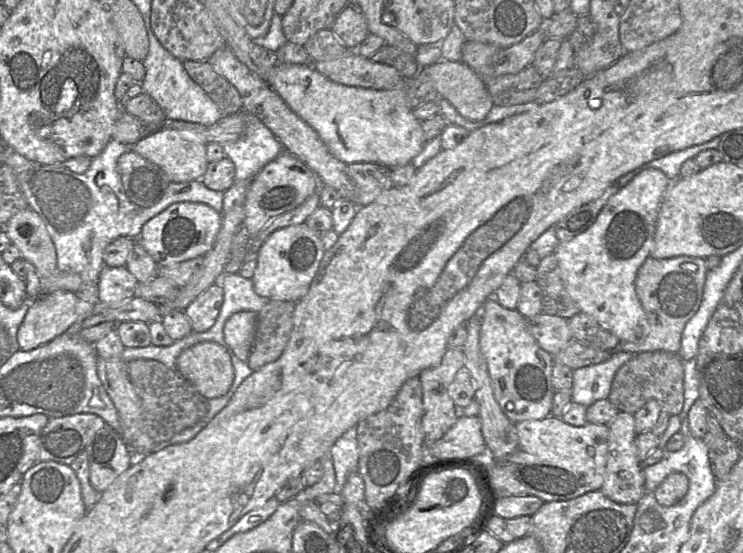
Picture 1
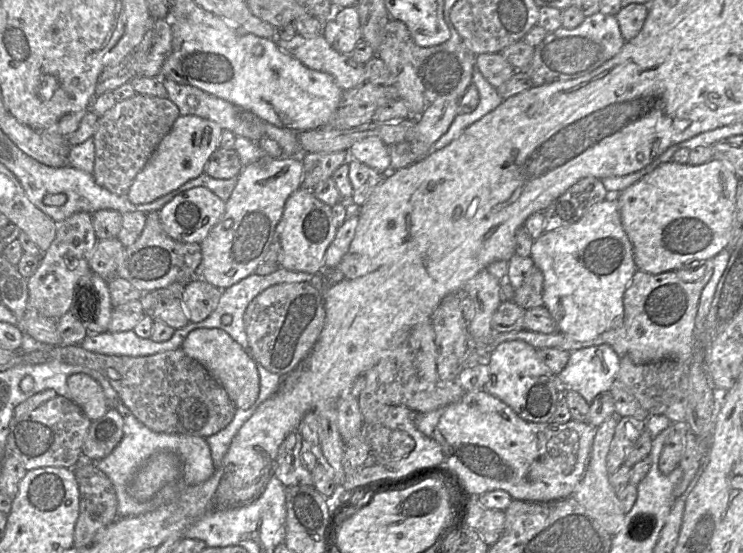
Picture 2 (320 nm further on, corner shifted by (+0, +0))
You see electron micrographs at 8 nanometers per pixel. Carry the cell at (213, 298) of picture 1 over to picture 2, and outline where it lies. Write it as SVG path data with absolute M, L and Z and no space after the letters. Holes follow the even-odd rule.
M201 278L188 281L181 294L181 301L189 321L197 323L209 317L217 308L222 291Z

